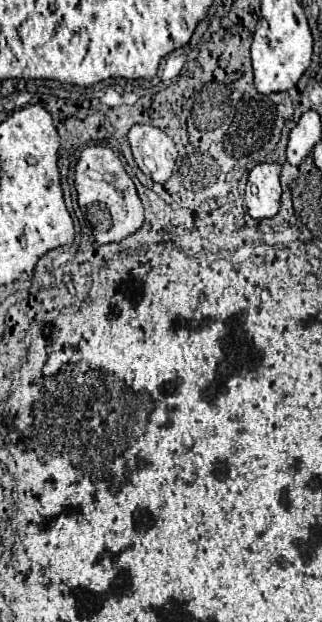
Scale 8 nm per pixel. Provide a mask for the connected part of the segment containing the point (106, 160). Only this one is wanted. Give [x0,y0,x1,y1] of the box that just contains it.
[74,145,144,243]

